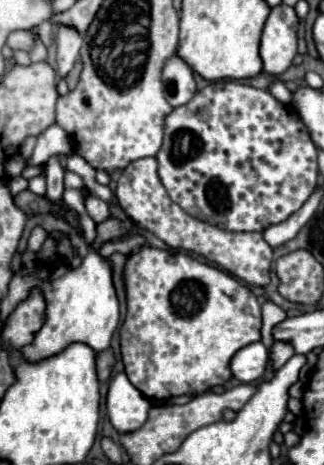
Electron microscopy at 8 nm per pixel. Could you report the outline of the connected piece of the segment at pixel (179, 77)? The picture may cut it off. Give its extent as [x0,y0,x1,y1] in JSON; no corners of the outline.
[161,55,197,107]

